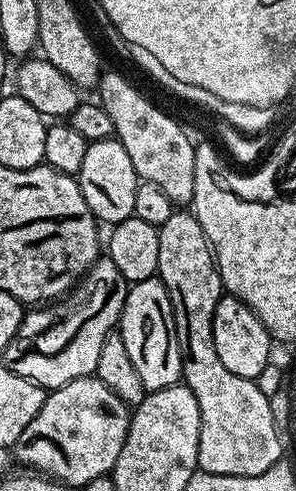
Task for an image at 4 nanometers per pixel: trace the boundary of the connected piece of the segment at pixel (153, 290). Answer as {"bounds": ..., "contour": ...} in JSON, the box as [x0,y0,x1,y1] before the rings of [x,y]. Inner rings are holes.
{"bounds":[118,277,182,392],"contour":[[[158,277],[131,284],[124,308],[120,314],[118,330],[130,353],[130,362],[142,377],[145,392],[175,387],[181,382],[182,353],[178,345],[178,333],[174,325],[172,302],[166,285]]]}

